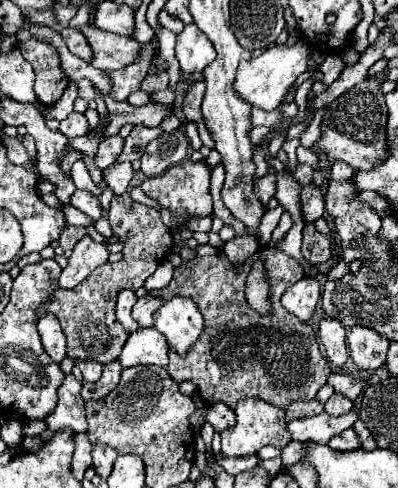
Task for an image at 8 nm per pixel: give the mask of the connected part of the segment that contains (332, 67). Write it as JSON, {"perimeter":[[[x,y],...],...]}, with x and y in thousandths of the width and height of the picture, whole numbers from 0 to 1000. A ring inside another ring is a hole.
{"perimeter":[[[827,111],[822,119],[817,119],[817,127],[807,131],[807,148],[817,152],[817,164],[812,164],[812,172],[817,176],[827,176],[827,172],[837,172],[852,156],[857,156],[857,143],[867,139],[867,131],[862,131],[862,123],[857,123],[857,115],[852,111]]]}

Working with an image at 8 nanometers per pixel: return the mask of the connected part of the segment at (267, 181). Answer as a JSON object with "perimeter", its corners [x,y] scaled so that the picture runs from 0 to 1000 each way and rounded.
{"perimeter":[[[676,344],[676,357],[666,365],[646,369],[646,402],[668,424],[673,414],[691,402],[691,348]]]}

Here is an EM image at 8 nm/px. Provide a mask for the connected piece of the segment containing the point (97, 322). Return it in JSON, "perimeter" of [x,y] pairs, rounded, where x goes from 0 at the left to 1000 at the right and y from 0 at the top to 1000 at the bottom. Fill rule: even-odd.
{"perimeter":[[[324,398],[289,402],[274,426],[274,455],[284,480],[299,496],[314,496],[304,537],[269,537],[244,549],[234,561],[214,570],[183,594],[138,594],[128,611],[93,631],[93,652],[113,643],[133,643],[153,660],[153,676],[168,693],[168,730],[183,738],[239,738],[249,746],[274,746],[299,734],[299,721],[324,693],[324,680],[289,652],[289,611],[304,594],[349,594],[359,578],[389,557],[415,520],[435,504],[435,488],[425,484],[425,467],[410,463],[410,451],[394,430],[344,418],[324,406]]]}

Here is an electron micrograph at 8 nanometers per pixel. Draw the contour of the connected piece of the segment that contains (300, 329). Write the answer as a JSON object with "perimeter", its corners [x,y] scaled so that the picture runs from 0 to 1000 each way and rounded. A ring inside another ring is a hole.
{"perimeter":[[[525,500],[500,504],[495,525],[445,545],[430,578],[410,594],[374,598],[410,615],[425,615],[430,607],[480,611],[515,656],[505,689],[465,730],[425,717],[425,770],[445,787],[485,783],[515,828],[560,824],[575,828],[575,836],[590,836],[606,816],[636,811],[711,836],[731,820],[786,820],[796,799],[822,783],[832,754],[802,721],[786,672],[716,639],[706,627],[716,590],[761,566],[766,557],[751,537],[691,508],[666,508],[636,520],[616,537],[611,553],[590,557],[590,545],[555,508],[535,508]],[[646,525],[666,529],[671,541],[686,594],[686,648],[646,648],[616,615],[616,570]]]}

